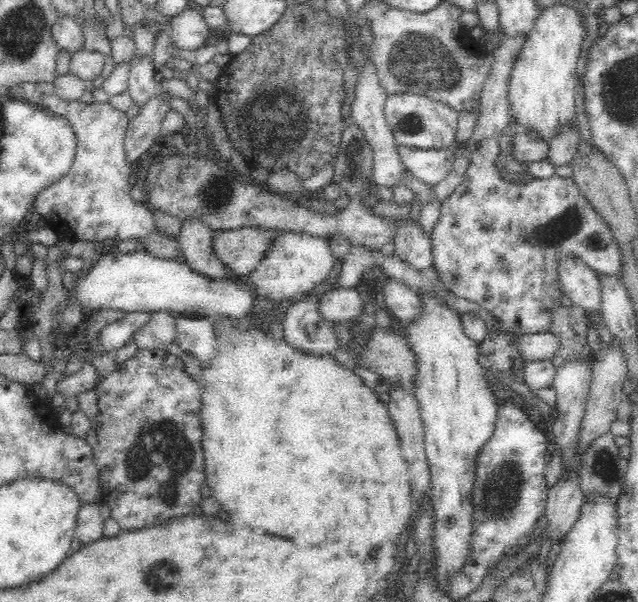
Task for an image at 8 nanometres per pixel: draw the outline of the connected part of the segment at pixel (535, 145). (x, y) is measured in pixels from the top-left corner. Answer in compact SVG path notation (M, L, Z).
M529 129L516 133L513 136L512 144L513 157L522 163L541 161L547 158L551 151L549 140Z

